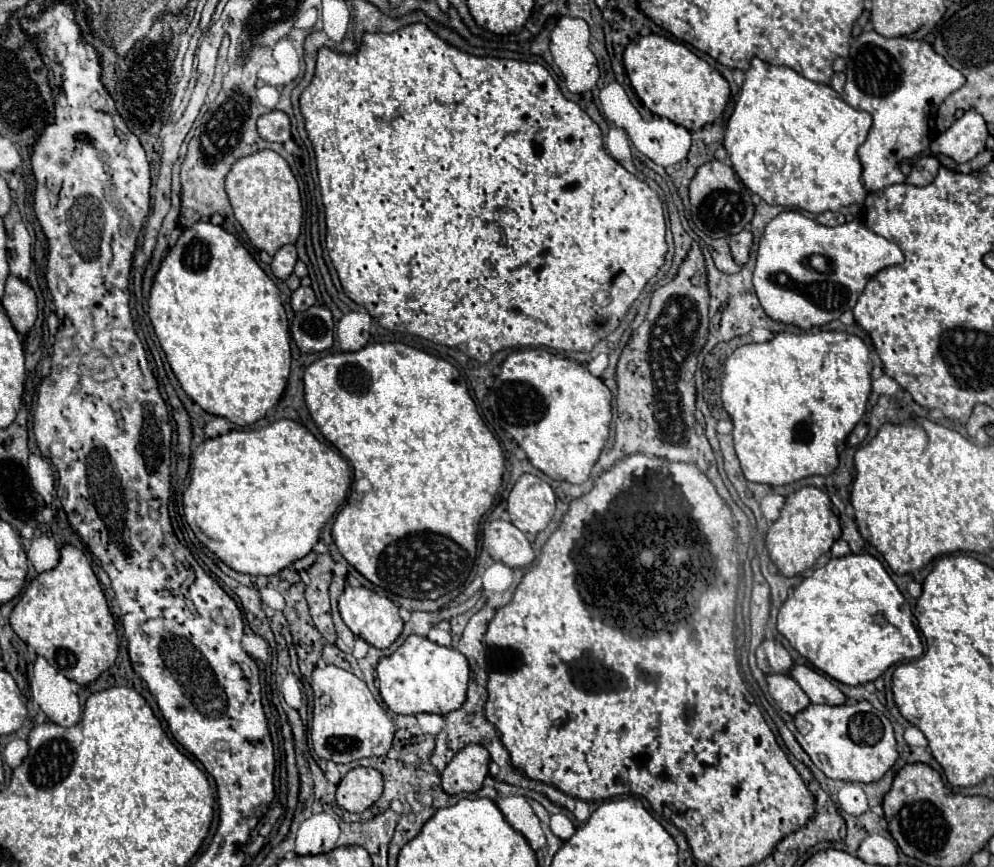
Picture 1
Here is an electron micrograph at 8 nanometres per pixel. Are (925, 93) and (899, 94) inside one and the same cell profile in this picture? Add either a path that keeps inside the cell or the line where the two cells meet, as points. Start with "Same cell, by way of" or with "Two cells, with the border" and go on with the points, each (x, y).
Same cell, by way of (912, 97)

